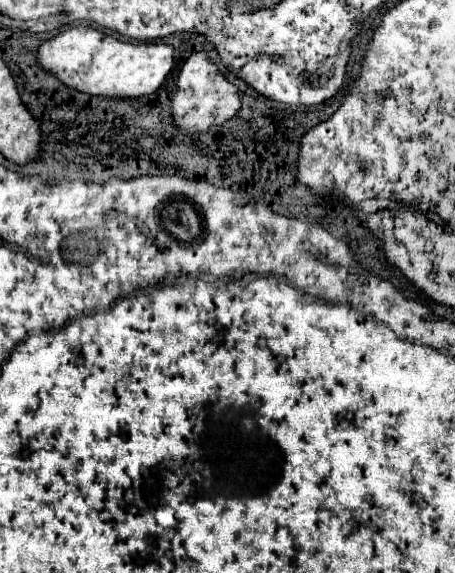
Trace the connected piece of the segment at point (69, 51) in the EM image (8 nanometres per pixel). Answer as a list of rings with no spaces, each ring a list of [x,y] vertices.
[[[76,26],[46,40],[38,48],[38,62],[66,86],[80,92],[110,98],[138,98],[154,94],[162,86],[174,66],[174,46],[164,42],[120,42],[92,26]]]

